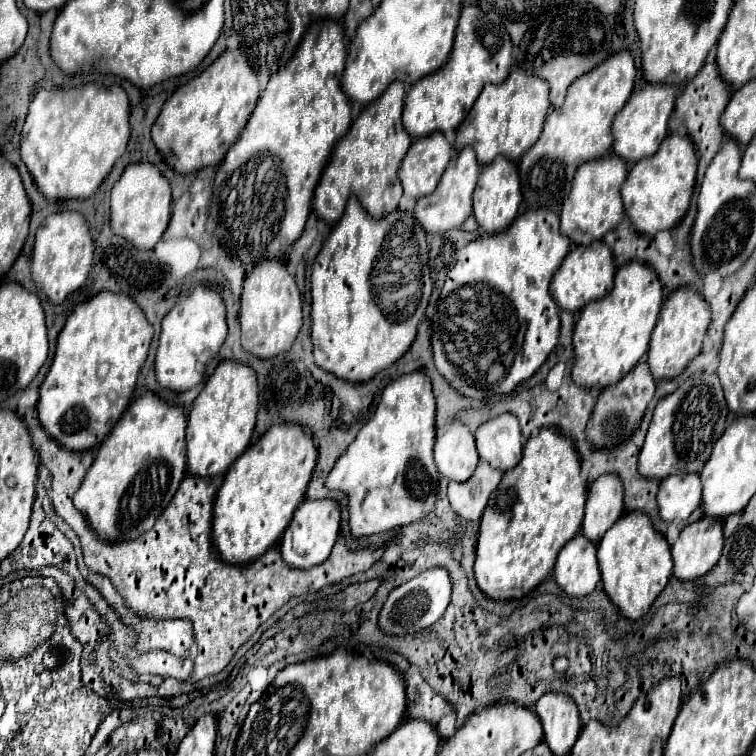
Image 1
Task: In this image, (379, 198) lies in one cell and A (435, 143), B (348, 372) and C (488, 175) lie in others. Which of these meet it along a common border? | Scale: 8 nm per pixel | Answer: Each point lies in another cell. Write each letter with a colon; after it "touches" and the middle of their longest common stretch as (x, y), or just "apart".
A: touches (402, 159)
B: touches (362, 207)
C: apart

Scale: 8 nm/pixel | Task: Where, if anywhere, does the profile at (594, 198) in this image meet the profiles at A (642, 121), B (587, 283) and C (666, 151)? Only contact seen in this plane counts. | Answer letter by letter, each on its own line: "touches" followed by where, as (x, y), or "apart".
A: touches (617, 155)
B: touches (588, 242)
C: touches (621, 195)

